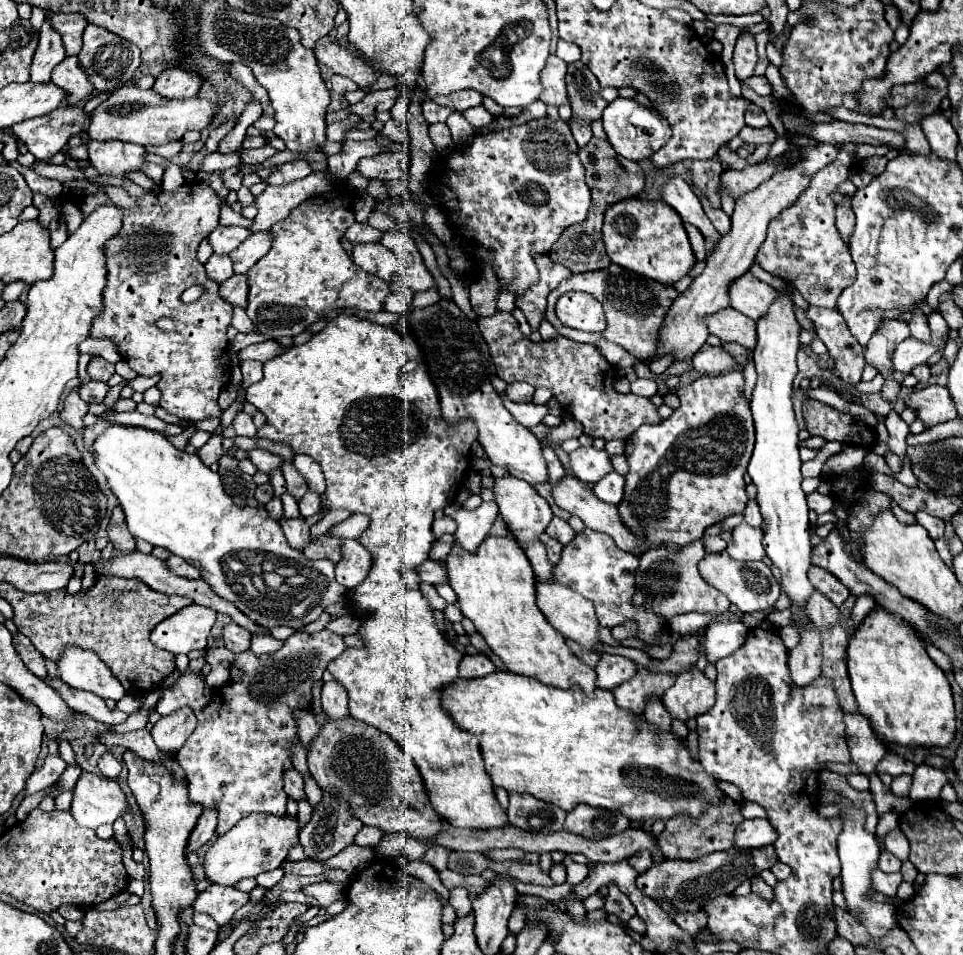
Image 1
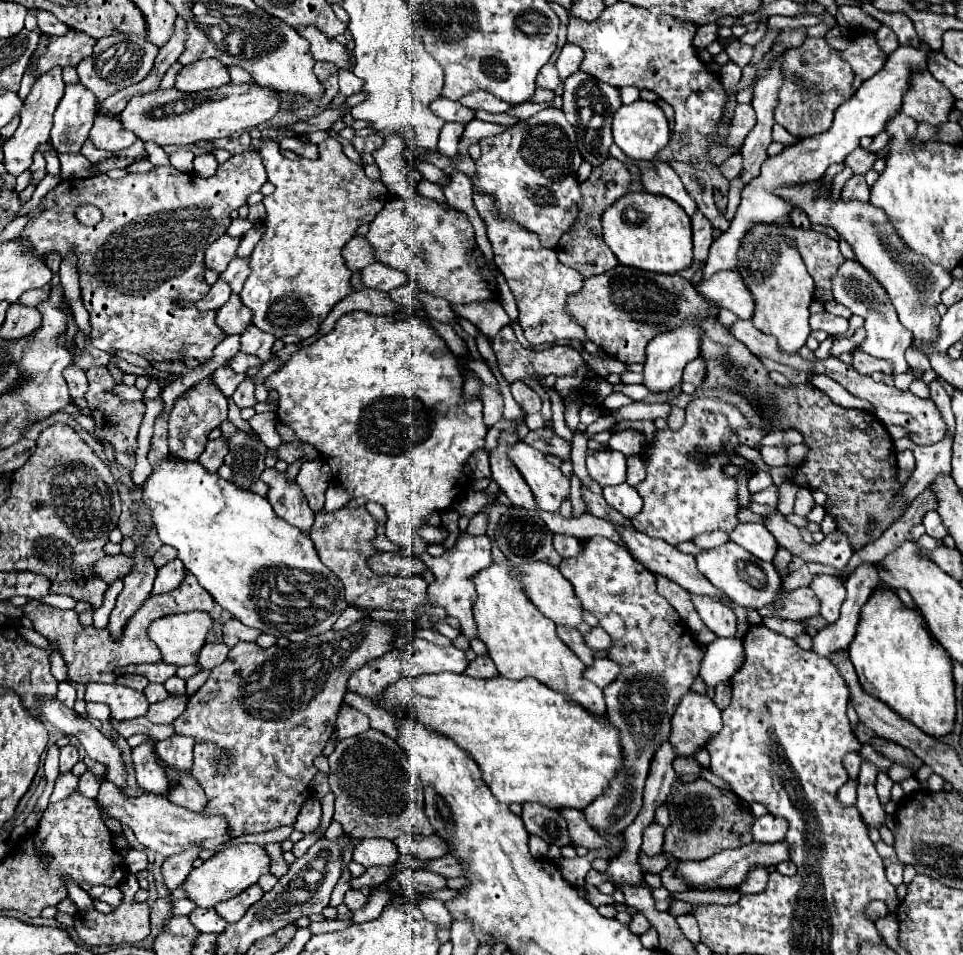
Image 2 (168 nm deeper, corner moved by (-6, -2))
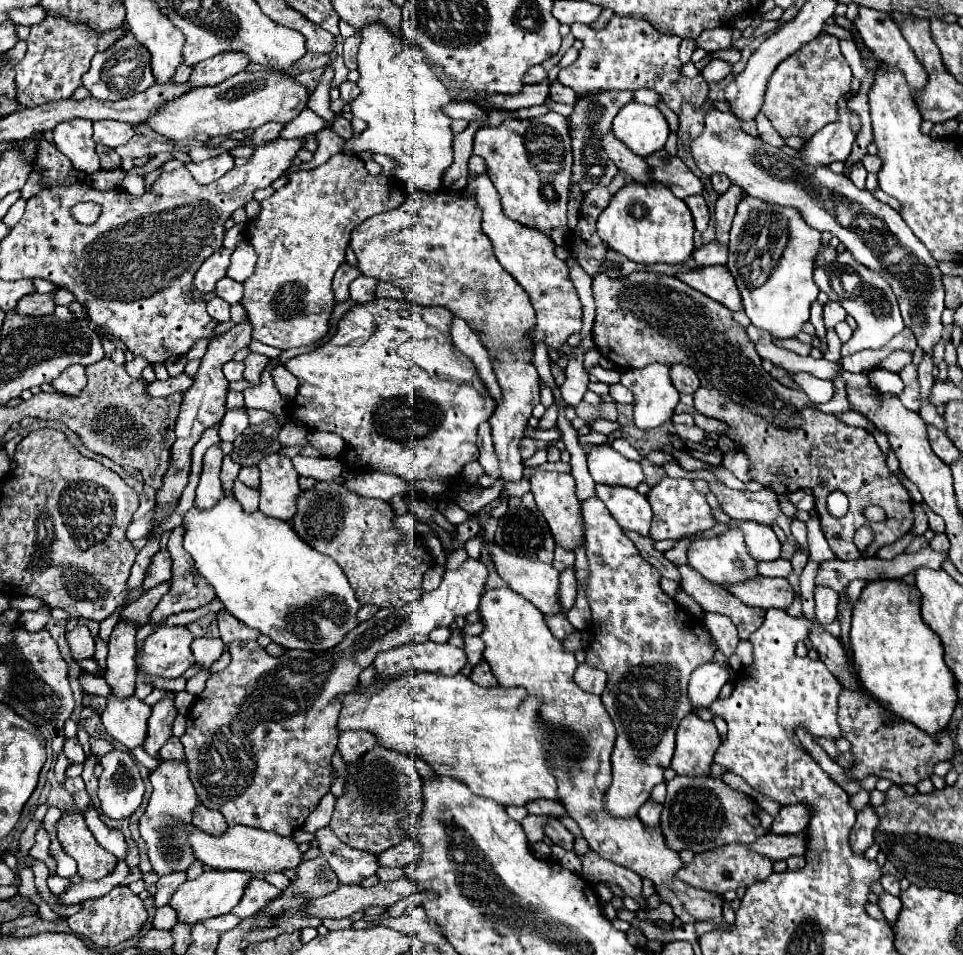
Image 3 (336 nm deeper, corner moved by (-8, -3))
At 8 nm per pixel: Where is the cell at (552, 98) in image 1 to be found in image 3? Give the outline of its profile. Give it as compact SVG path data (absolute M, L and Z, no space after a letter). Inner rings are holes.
M535 65L531 69L527 69L527 75L523 77L523 83L539 83L547 77L547 71L541 65Z

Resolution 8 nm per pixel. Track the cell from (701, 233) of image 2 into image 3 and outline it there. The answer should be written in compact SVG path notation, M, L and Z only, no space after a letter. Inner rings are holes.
M691 195L691 197L685 199L685 203L687 203L687 207L689 207L691 213L693 213L695 229L697 229L699 233L703 233L703 231L707 229L709 219L711 219L711 215L709 215L709 207L707 207L703 195Z

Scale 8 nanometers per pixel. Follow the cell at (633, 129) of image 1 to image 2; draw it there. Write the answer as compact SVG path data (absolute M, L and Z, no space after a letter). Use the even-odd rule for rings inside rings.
M637 100L633 104L621 106L613 116L613 140L631 160L653 160L657 152L667 146L669 138L669 122L663 110L653 102Z

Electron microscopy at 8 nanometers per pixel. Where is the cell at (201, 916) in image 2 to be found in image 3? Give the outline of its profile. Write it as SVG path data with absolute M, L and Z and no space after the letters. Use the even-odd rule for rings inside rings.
M227 913L219 917L209 918L201 921L205 923L205 927L210 930L215 930L219 933L224 933L233 929L241 922L241 919L233 913Z

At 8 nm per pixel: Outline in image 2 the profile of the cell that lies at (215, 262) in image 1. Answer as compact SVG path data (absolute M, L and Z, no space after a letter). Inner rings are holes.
M219 278L219 280L211 286L207 298L199 300L195 303L195 306L199 310L217 310L217 308L221 308L221 304L225 304L225 300L229 300L229 296L231 296L229 284Z

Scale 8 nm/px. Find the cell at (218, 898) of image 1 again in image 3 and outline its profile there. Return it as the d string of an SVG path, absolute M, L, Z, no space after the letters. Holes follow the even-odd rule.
M251 877L251 881L245 887L245 895L233 907L231 913L239 915L241 919L251 917L259 913L263 907L267 907L271 901L275 901L277 897L281 897L281 891L275 885L267 883L263 877Z

